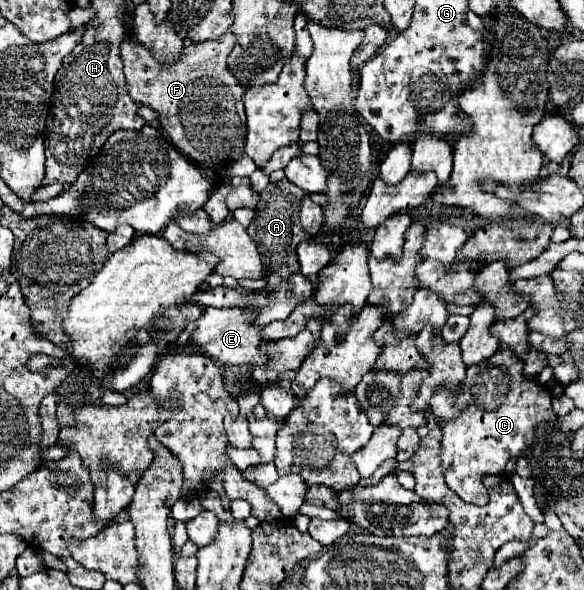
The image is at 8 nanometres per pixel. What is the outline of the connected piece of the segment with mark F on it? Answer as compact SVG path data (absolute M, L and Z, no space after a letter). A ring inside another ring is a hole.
M227 31L217 41L187 45L173 65L161 67L141 45L121 43L121 59L131 99L153 109L159 115L161 129L169 135L173 145L203 171L225 169L243 155L245 147L245 89L227 69L231 49L233 33Z

